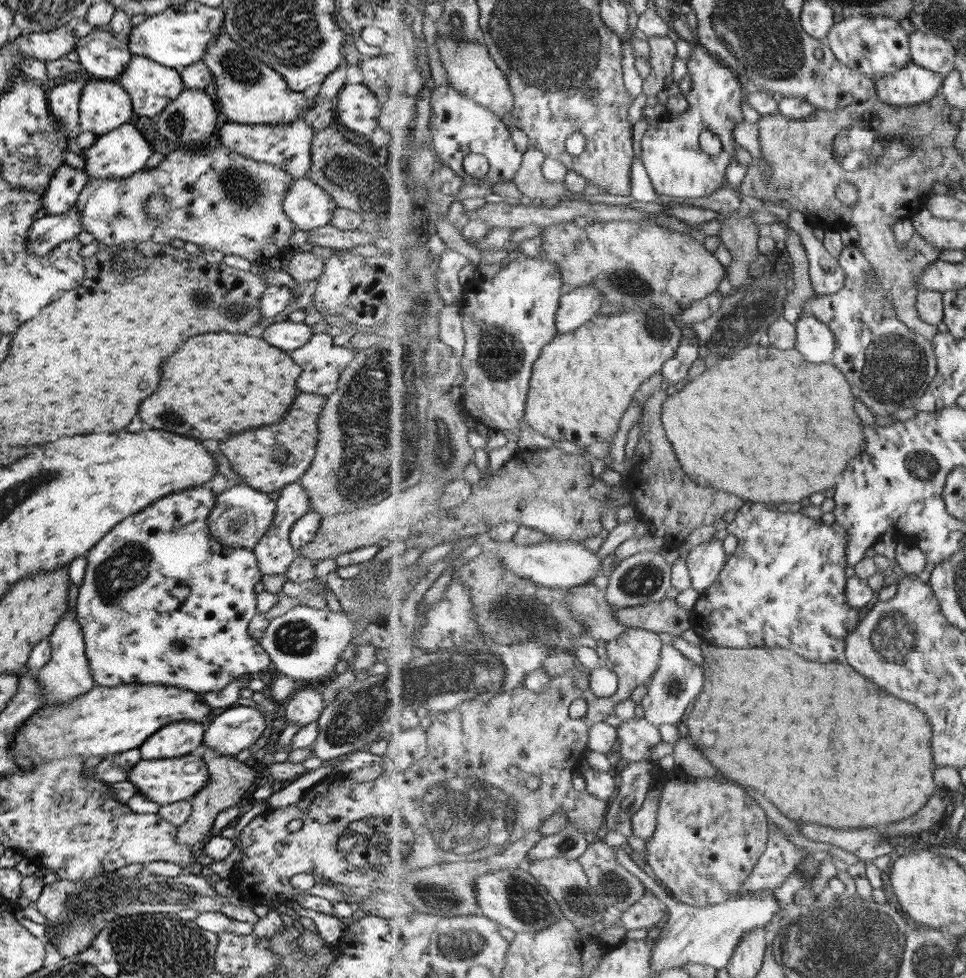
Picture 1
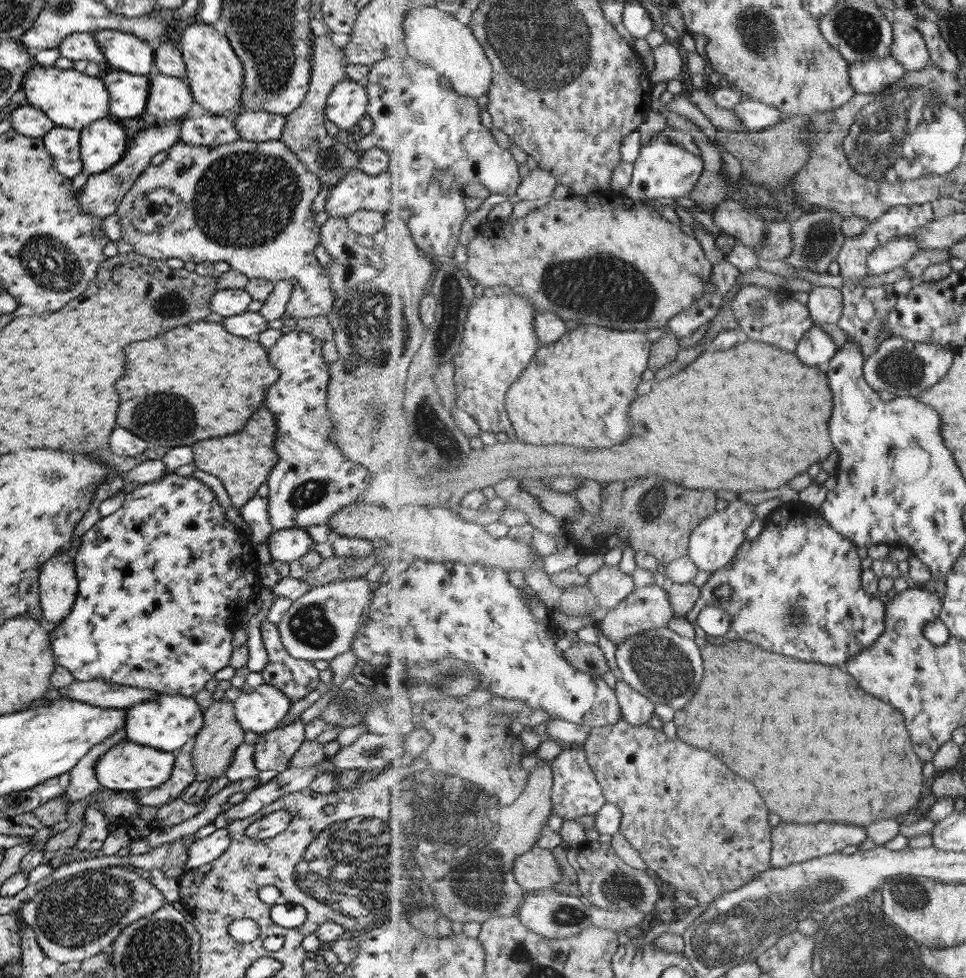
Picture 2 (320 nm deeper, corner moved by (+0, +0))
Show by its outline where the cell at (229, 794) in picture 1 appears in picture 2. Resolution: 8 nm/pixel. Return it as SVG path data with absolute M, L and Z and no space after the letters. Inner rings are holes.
M225 699L213 701L202 711L202 725L192 739L194 745L190 757L196 780L207 783L207 780L213 782L221 777L231 760L233 751L242 740L243 730L234 717L234 701Z

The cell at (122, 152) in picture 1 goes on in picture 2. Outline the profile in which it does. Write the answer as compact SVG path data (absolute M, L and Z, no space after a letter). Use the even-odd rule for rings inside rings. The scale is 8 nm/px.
M101 118L78 131L78 147L82 168L90 174L110 169L123 154L127 144L123 127L114 120Z

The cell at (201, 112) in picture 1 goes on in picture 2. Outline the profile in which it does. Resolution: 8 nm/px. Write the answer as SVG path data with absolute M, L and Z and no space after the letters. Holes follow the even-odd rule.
M155 70L148 74L148 95L144 112L158 123L183 120L192 103L189 87L181 78L167 76Z

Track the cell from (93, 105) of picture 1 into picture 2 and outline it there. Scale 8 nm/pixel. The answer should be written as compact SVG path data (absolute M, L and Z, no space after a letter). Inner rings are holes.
M33 65L20 82L26 104L39 108L55 127L77 131L94 120L109 116L108 94L101 77L89 76L75 69L57 69Z

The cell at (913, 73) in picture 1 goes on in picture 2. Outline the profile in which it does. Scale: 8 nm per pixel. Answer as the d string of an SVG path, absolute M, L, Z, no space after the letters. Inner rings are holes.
M889 56L865 62L850 63L851 84L856 92L882 93L903 78L906 68Z

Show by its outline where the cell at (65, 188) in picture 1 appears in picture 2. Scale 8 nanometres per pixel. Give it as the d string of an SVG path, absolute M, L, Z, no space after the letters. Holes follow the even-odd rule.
M54 126L42 136L42 141L51 157L52 167L59 174L71 180L83 169L77 130Z

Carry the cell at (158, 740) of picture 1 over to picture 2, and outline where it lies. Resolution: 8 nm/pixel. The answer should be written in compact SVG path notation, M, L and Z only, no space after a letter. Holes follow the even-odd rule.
M159 693L158 697L135 703L124 710L126 739L138 745L150 746L163 752L173 752L193 739L202 725L202 711L194 697Z

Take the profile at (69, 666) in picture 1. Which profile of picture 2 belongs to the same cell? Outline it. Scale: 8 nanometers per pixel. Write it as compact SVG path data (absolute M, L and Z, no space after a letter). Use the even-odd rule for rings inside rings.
M67 553L49 557L39 567L38 603L45 620L54 626L63 620L74 601L77 590L74 562Z

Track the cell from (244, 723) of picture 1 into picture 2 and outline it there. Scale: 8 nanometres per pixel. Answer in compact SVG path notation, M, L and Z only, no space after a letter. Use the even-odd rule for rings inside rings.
M262 683L254 688L245 687L234 699L234 717L242 730L264 733L285 718L290 703L275 686Z

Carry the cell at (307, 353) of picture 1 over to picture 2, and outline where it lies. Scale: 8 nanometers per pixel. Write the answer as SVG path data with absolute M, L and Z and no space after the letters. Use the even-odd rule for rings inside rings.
M295 330L283 334L273 346L265 349L269 365L279 371L279 378L265 389L263 398L263 406L271 412L276 426L274 452L278 455L266 478L268 521L274 531L327 524L330 514L354 502L370 483L377 480L366 468L357 466L353 461L347 460L339 450L335 450L335 444L331 444L327 438L332 430L332 420L325 406L329 366L321 357L322 344L313 335Z

